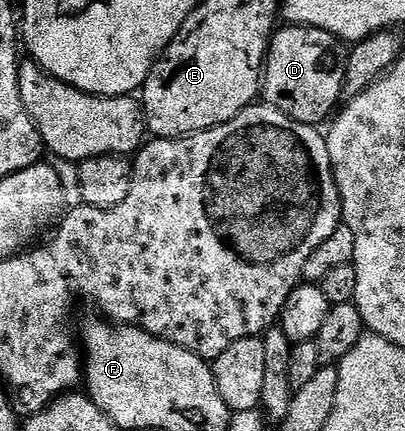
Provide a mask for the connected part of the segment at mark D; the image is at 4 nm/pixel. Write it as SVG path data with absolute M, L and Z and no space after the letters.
M288 24L277 27L268 47L268 59L264 61L263 103L278 109L279 112L285 112L290 118L303 124L323 125L323 120L327 121L341 107L342 99L345 97L344 83L346 82L348 53L349 49L346 47L345 41L339 40L338 37L326 30L310 28L306 24Z

